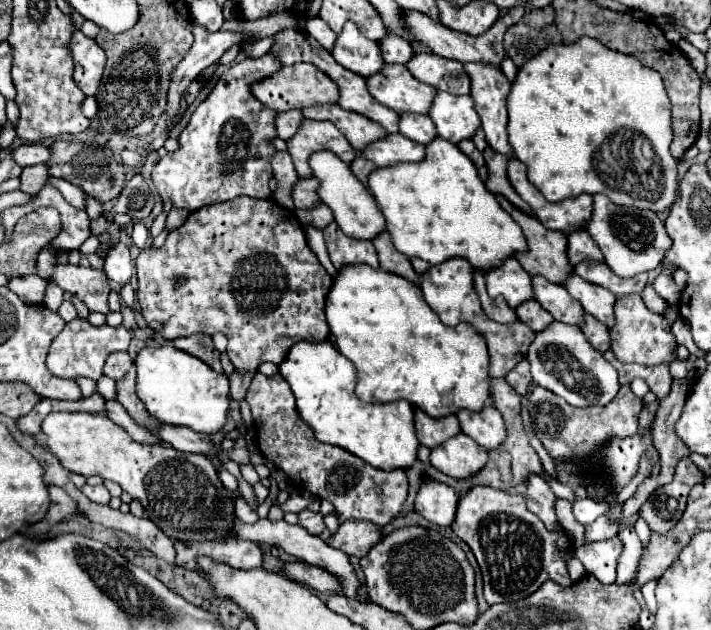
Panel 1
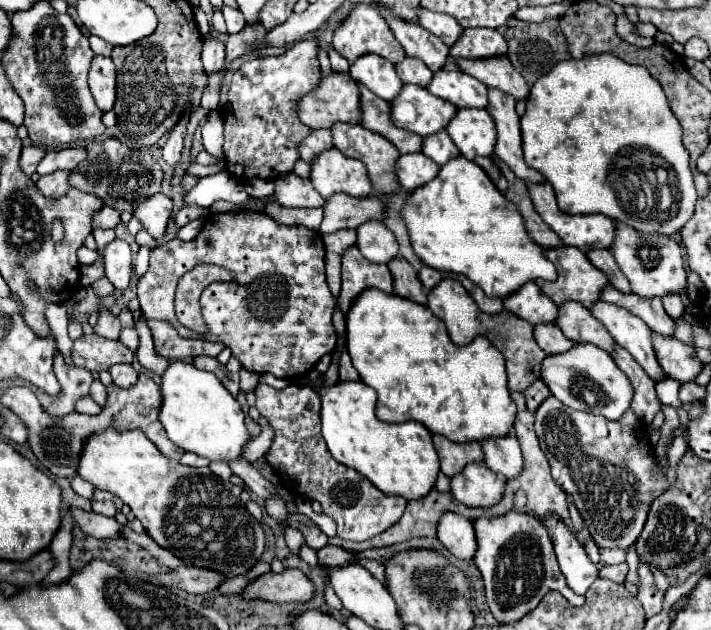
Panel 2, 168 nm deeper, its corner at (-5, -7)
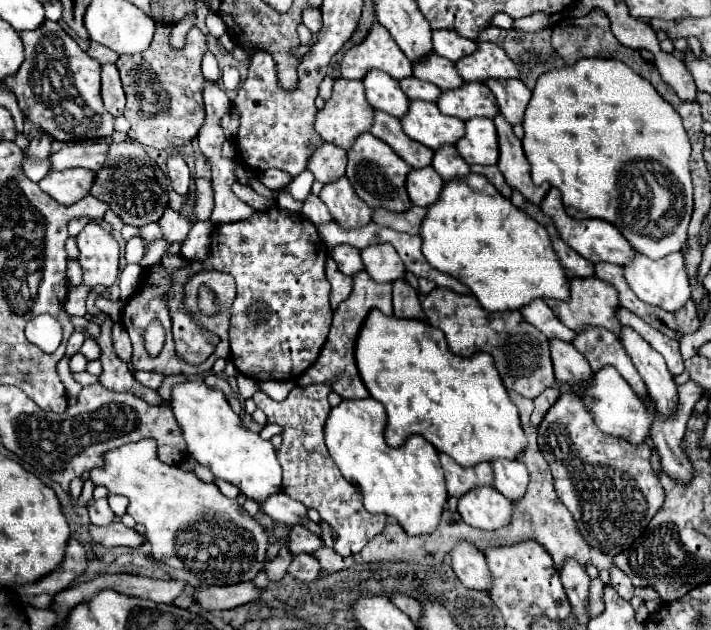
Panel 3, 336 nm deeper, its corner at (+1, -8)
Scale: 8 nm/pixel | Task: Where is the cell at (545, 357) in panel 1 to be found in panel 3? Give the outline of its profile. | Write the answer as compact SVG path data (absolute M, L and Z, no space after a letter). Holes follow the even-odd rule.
M603 367L599 373L593 375L593 385L587 389L587 393L579 395L579 399L589 407L589 411L595 417L597 427L607 435L617 435L633 445L643 445L645 439L651 435L653 425L653 413L651 407L645 407L643 401L635 395L635 391L621 379L621 375L613 367Z

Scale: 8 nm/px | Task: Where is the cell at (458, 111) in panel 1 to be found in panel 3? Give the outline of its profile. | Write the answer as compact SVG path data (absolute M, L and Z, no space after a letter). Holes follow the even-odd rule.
M469 119L465 123L465 137L455 145L461 157L473 165L495 165L499 159L497 129L493 119Z

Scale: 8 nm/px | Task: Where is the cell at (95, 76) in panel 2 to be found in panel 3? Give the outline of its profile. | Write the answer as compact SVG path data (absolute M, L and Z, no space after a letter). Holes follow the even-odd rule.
M103 65L101 79L103 79L101 91L103 91L105 109L115 117L123 115L123 111L125 111L125 91L123 91L123 83L121 83L117 67L115 65Z

